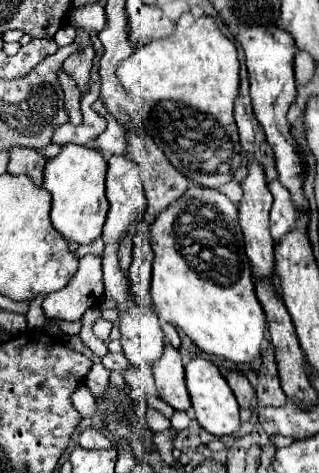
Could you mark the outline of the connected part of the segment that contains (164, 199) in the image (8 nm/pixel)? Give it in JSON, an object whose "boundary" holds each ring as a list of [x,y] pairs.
{"boundary":[[[127,132],[127,140],[129,140],[131,160],[141,168],[141,180],[143,180],[143,190],[145,190],[147,214],[151,218],[157,218],[163,210],[167,210],[173,202],[177,202],[185,194],[185,190],[187,190],[187,178],[171,166],[171,162],[155,146],[155,142],[151,140],[151,136],[147,136],[143,132],[139,132],[139,134],[137,132]]]}

